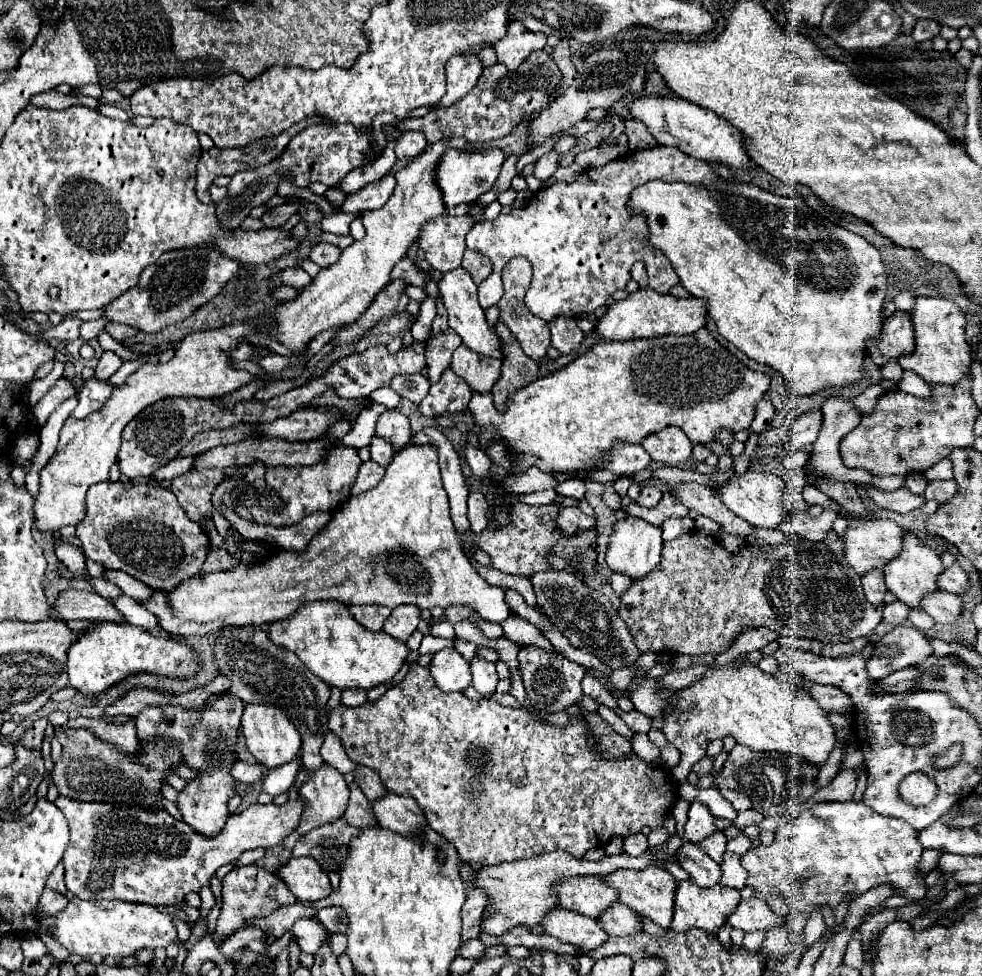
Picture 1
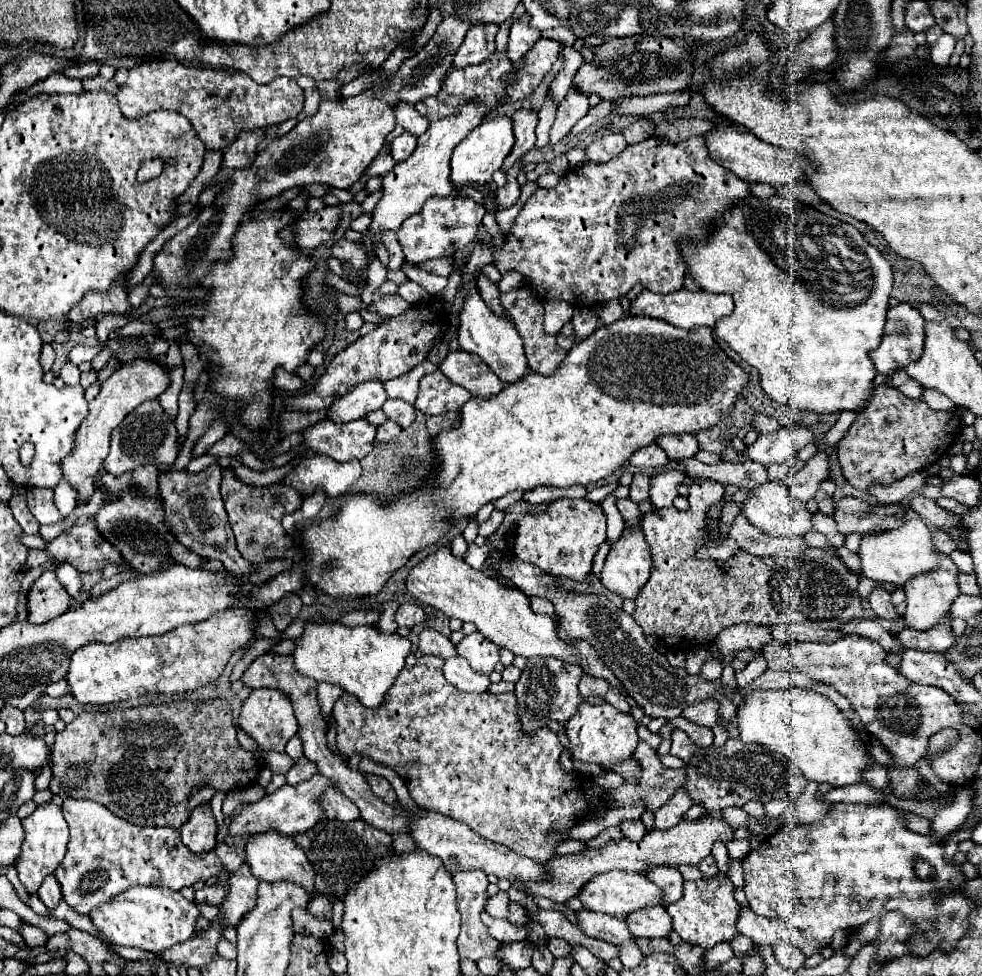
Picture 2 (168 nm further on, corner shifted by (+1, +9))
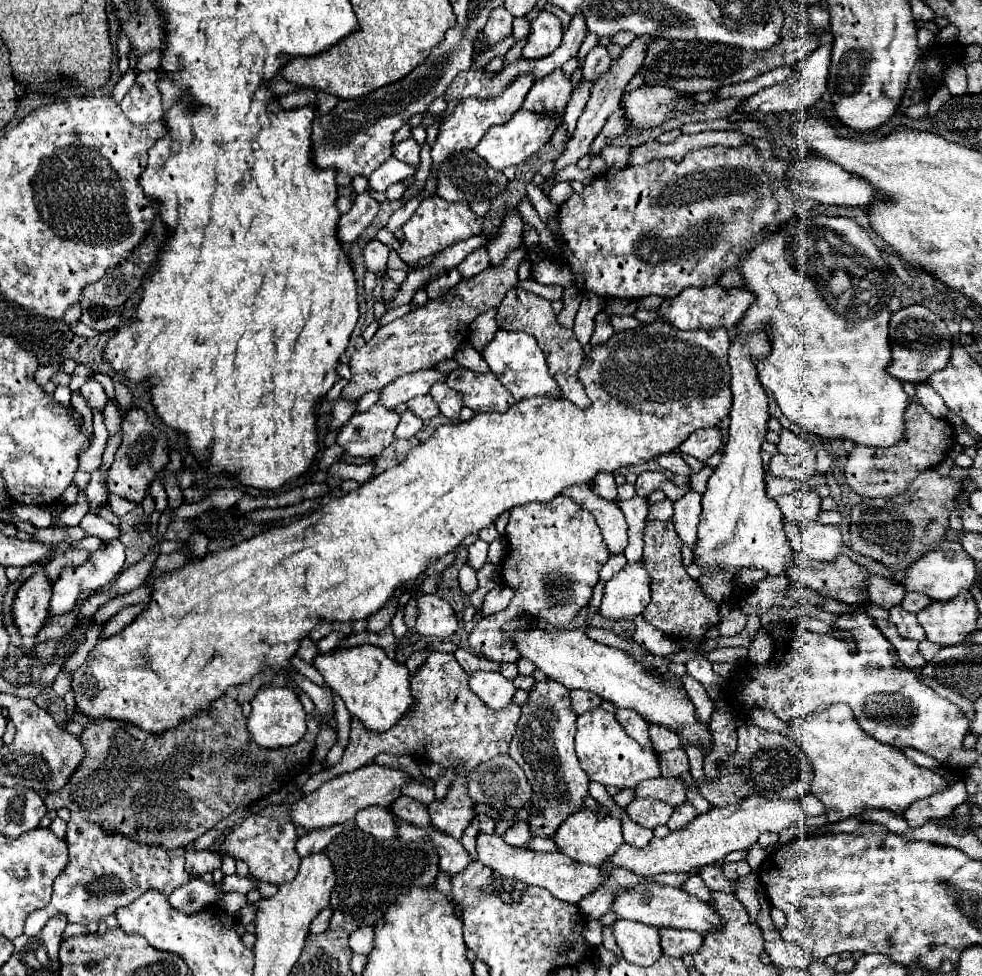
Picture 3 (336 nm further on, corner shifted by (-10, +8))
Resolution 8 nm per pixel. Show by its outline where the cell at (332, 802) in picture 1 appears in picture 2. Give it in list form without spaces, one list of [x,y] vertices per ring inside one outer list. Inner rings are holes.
[[[327,787],[327,791],[323,791],[323,795],[319,797],[319,805],[323,807],[327,819],[339,821],[359,819],[359,809],[355,807],[355,803],[335,787]]]

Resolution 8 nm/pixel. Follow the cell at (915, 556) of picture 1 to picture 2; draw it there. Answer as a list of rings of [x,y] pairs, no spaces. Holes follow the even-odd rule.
[[[939,553],[939,571],[929,571],[927,575],[915,575],[911,577],[905,585],[903,591],[907,595],[907,611],[905,611],[905,619],[909,621],[909,625],[913,629],[925,631],[935,627],[937,623],[941,623],[943,619],[947,619],[947,611],[951,601],[959,595],[959,587],[957,587],[957,567],[955,563],[945,555]]]

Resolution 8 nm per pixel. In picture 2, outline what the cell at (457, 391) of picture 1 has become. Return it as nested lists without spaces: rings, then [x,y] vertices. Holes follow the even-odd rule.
[[[439,369],[421,379],[419,397],[415,409],[425,415],[443,415],[447,411],[459,411],[465,401],[471,399],[471,393],[463,387],[451,383]]]

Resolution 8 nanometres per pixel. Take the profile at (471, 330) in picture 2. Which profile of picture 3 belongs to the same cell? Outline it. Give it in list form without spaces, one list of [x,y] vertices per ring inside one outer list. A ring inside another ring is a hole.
[[[498,330],[494,340],[484,348],[482,356],[488,362],[490,370],[504,384],[504,388],[510,388],[510,394],[516,400],[526,400],[532,396],[546,396],[546,398],[556,398],[556,400],[562,398],[562,392],[560,392],[556,380],[548,372],[546,358],[532,336],[528,336],[524,332]]]

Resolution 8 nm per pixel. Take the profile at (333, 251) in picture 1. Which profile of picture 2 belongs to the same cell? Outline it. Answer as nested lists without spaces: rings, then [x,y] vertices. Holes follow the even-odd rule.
[[[341,239],[339,243],[335,243],[331,247],[331,255],[337,257],[339,261],[347,261],[347,263],[353,263],[355,267],[365,267],[363,265],[363,249],[355,243],[355,241],[347,241],[347,239]]]

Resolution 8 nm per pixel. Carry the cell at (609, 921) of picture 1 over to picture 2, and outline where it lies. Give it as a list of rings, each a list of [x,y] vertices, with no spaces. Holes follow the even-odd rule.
[[[647,907],[647,911],[633,911],[625,917],[629,931],[635,937],[667,937],[671,931],[671,917],[665,907]]]

